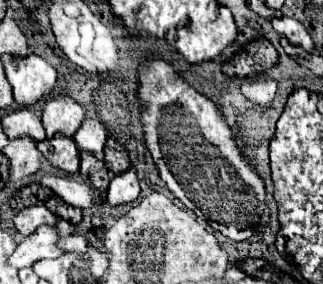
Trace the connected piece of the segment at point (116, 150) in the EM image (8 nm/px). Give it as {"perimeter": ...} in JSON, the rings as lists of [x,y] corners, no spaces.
{"perimeter":[[[112,136],[108,138],[106,148],[104,148],[104,162],[112,174],[120,174],[126,168],[130,168],[126,148],[122,148],[122,144],[118,144],[118,140],[114,140]]]}

